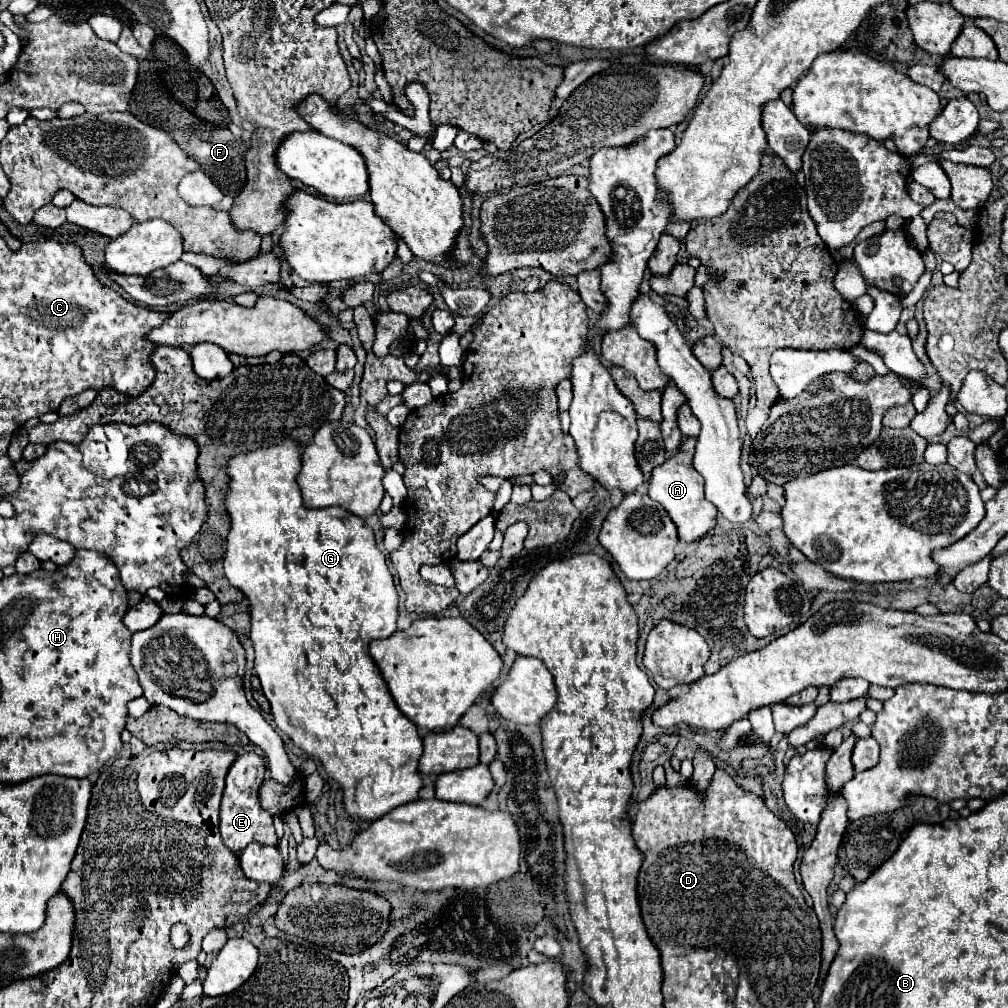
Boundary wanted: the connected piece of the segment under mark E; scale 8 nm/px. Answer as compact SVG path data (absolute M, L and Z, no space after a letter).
M244 753L232 763L226 775L226 789L224 789L224 797L220 805L220 833L222 833L224 845L236 855L248 843L254 843L254 841L262 845L272 845L272 847L278 845L278 837L272 825L272 815L262 809L260 797L258 797L258 789L264 781L264 773L266 773L264 757L256 753Z

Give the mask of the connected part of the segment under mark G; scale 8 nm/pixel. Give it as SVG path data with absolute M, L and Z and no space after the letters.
M282 441L272 447L264 447L260 451L250 451L244 455L236 455L228 461L226 473L230 477L228 483L228 493L226 493L226 511L230 515L230 531L226 537L226 557L224 557L224 573L226 579L230 581L232 587L240 589L244 597L250 601L250 617L252 617L252 631L250 639L256 651L256 661L254 669L256 675L262 683L262 691L266 699L270 701L270 711L274 717L274 723L278 725L280 731L284 731L296 747L300 747L304 753L314 755L322 761L326 767L328 775L336 779L342 789L344 789L344 807L352 817L358 819L378 819L390 809L410 803L418 799L418 791L422 787L422 779L418 773L418 759L422 755L422 739L418 735L416 725L406 719L400 709L396 707L378 667L374 665L370 653L368 653L368 643L374 639L390 637L396 631L396 617L398 617L398 595L394 587L392 573L388 569L384 553L376 547L376 537L374 531L358 517L352 515L350 511L342 507L332 507L324 511L312 511L302 505L302 493L296 483L296 475L300 473L302 467L302 451L304 447L298 445L298 441Z

